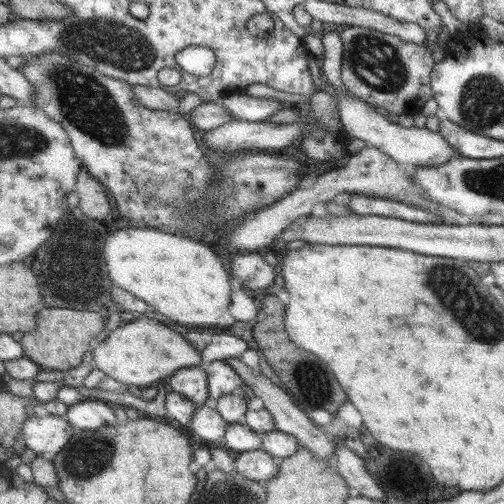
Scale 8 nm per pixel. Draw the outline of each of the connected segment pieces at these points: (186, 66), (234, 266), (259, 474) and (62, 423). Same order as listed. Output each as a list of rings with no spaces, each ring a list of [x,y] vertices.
[[[190,45],[175,54],[176,62],[179,64],[178,68],[186,70],[195,78],[207,77],[213,71],[217,56],[215,52],[205,46]]]
[[[246,252],[246,254],[236,254],[231,258],[230,270],[232,276],[240,280],[240,284],[247,289],[268,288],[276,280],[274,266],[266,262],[260,254],[256,252]]]
[[[262,448],[236,454],[235,470],[244,478],[264,483],[272,481],[280,471],[281,460],[275,459]]]
[[[50,413],[42,418],[33,416],[24,428],[24,434],[31,450],[38,455],[58,456],[74,439],[76,428],[68,419]]]

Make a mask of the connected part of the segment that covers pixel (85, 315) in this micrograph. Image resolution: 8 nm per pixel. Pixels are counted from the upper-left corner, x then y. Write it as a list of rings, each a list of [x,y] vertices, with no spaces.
[[[46,308],[39,314],[39,329],[27,333],[23,338],[27,356],[41,364],[45,370],[56,369],[66,372],[78,368],[90,348],[90,342],[104,332],[104,316],[98,312],[70,310],[70,308]]]

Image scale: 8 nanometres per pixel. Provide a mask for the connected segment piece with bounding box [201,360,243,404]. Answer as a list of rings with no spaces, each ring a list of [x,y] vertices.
[[[223,360],[204,362],[201,367],[206,371],[209,388],[209,398],[204,404],[212,404],[221,396],[232,394],[238,386],[243,385],[242,378]]]

